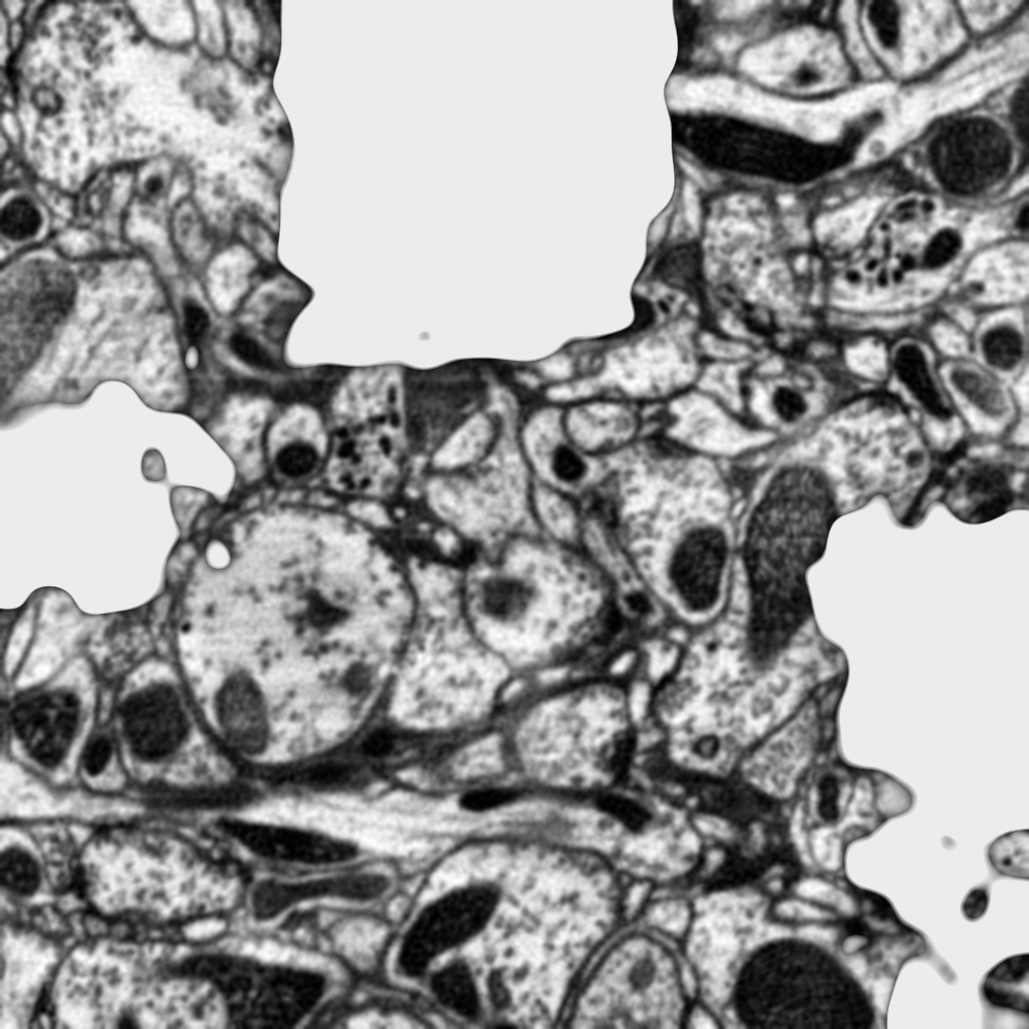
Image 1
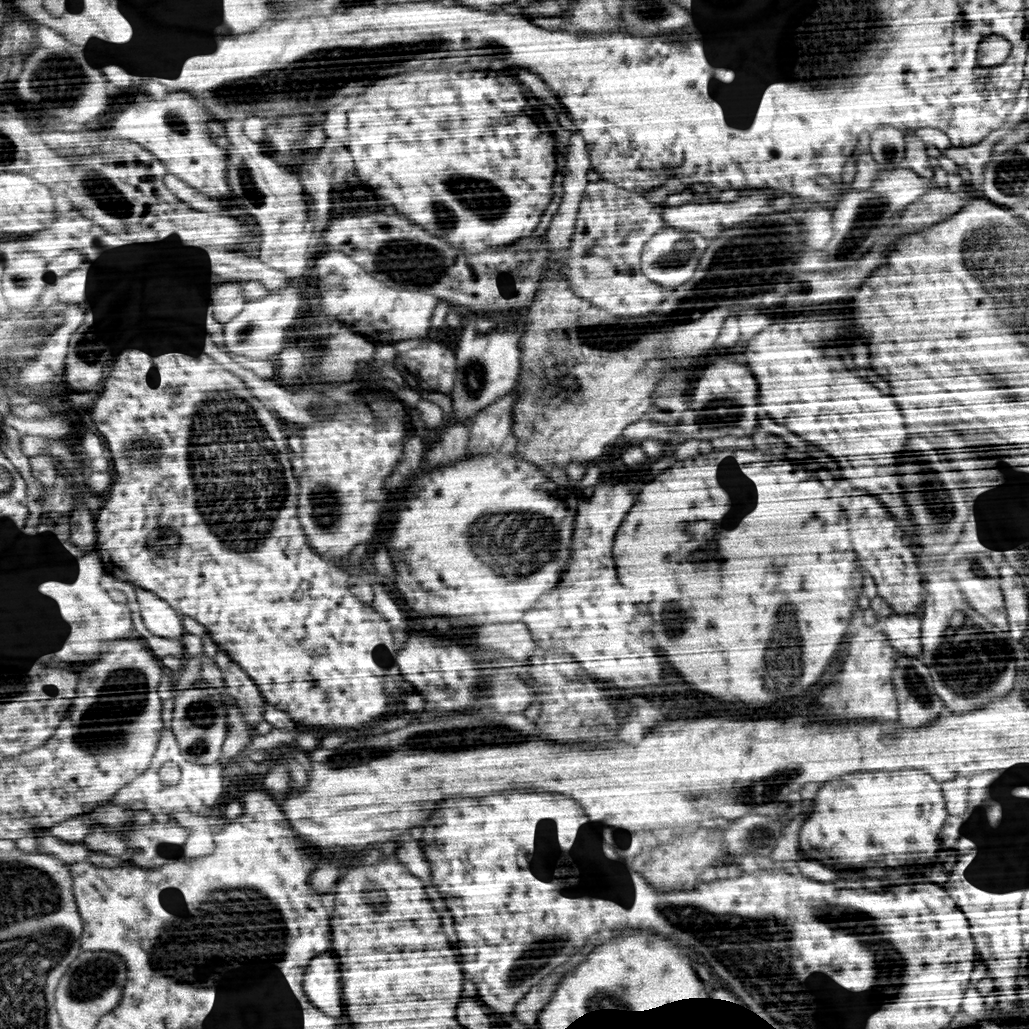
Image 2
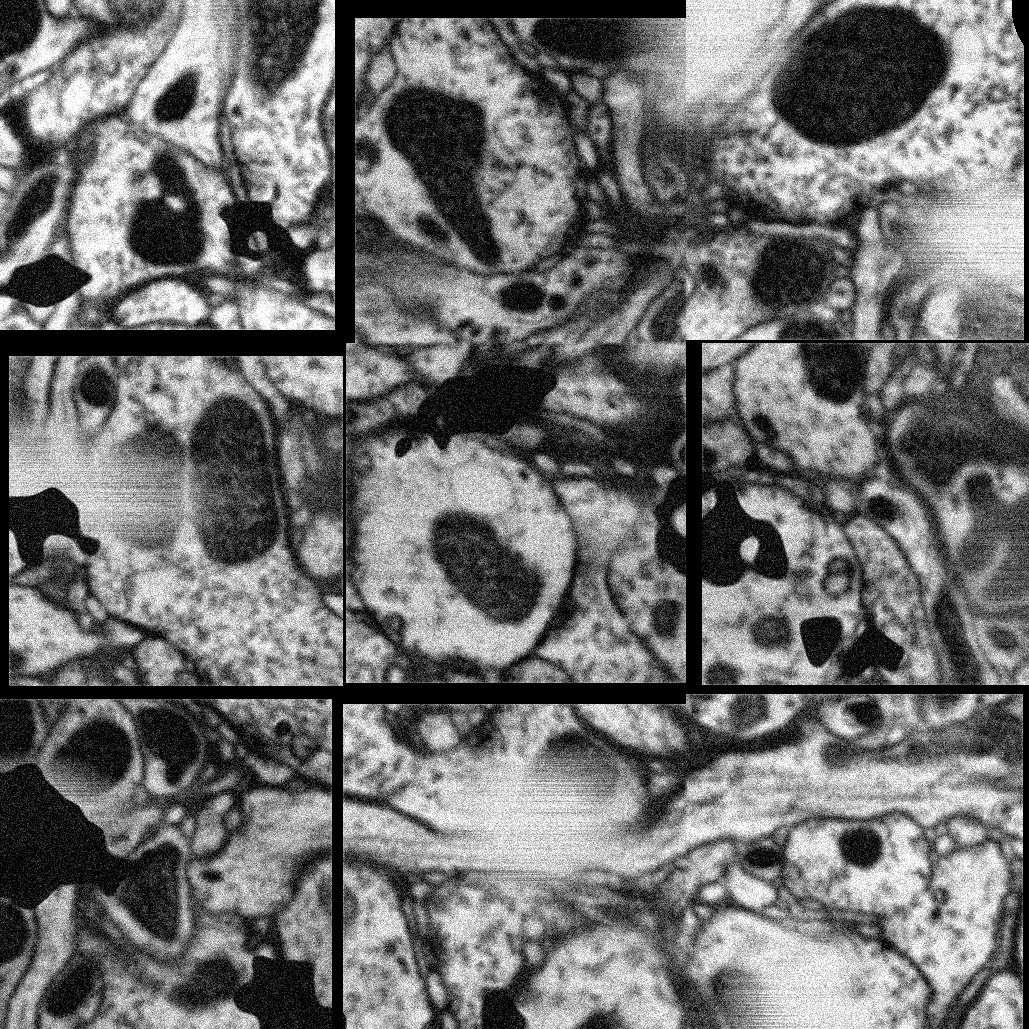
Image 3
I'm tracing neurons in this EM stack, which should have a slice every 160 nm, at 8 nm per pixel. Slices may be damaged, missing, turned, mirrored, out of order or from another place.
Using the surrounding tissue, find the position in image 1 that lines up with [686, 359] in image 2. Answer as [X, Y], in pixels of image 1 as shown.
[341, 413]

